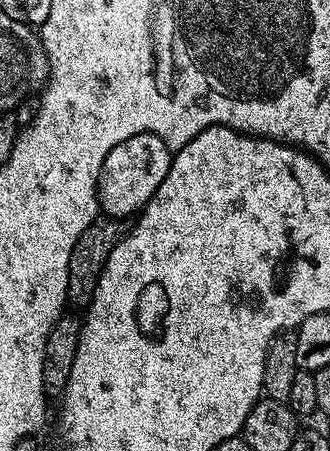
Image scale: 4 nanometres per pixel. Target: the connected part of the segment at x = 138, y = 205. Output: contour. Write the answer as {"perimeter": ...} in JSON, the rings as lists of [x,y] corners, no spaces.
{"perimeter":[[[140,133],[115,147],[103,159],[101,174],[97,180],[97,204],[107,217],[132,218],[140,214],[145,204],[159,191],[159,183],[167,179],[167,171],[173,162],[173,153],[154,133]]]}

